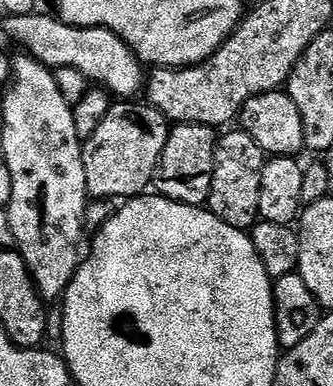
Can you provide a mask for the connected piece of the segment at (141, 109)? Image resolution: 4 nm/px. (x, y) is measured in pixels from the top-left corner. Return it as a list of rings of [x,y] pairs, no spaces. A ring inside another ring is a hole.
[[[121,99],[110,104],[107,119],[83,143],[83,171],[87,173],[90,198],[132,199],[142,196],[148,190],[145,188],[154,184],[171,123],[153,105],[137,103],[133,99]]]

